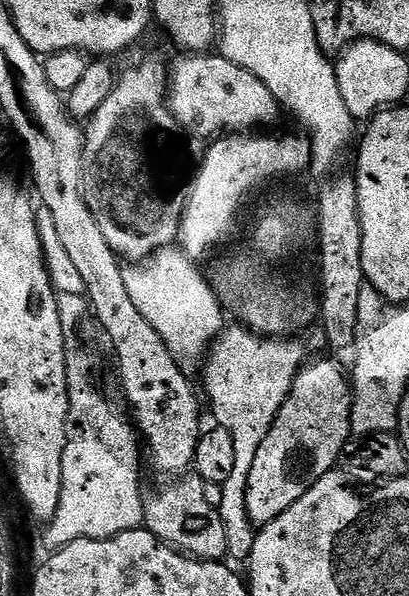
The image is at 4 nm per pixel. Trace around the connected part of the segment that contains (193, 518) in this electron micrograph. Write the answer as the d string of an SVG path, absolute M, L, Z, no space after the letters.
M174 479L163 489L145 498L146 516L144 528L164 545L180 554L194 557L198 561L222 561L226 557L228 539L224 539L224 519L220 519L217 509L204 499L205 481Z

